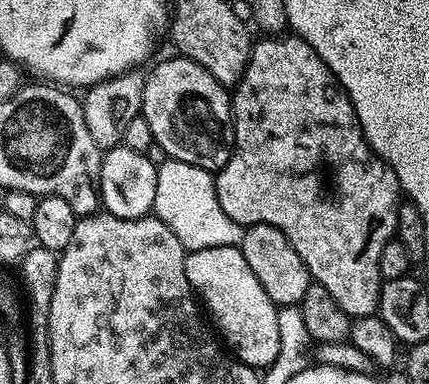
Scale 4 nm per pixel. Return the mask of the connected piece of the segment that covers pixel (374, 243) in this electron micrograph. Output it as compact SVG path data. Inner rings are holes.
M266 35L263 41L255 40L250 47L250 58L246 63L246 70L242 77L232 89L232 112L234 115L234 148L231 152L228 163L223 169L217 170L214 186L216 195L220 199L220 207L224 207L224 215L232 219L240 226L259 225L268 223L280 231L284 231L288 243L296 247L296 255L304 259L304 267L308 267L311 278L352 319L356 317L373 317L378 312L378 296L382 290L382 276L380 275L380 251L384 251L384 243L388 243L395 236L398 228L398 207L400 204L400 190L398 180L390 165L385 165L377 155L370 149L370 144L366 142L365 135L362 134L360 123L356 119L356 111L350 102L350 96L343 93L334 80L334 73L316 55L312 46L297 35L282 37L286 35Z

